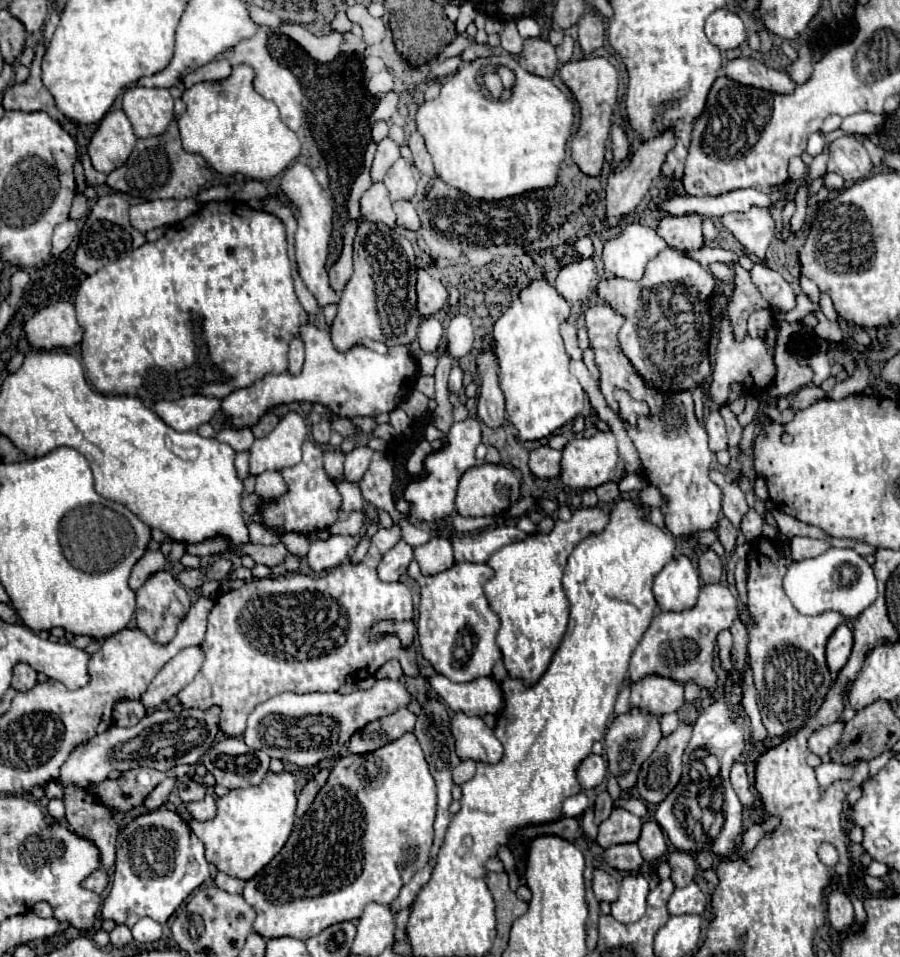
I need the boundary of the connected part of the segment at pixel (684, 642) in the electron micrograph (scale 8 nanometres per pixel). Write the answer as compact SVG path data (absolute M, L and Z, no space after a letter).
M703 585L699 593L699 601L693 609L687 611L661 611L653 617L651 625L639 639L635 651L629 659L627 679L631 683L637 683L639 679L647 675L659 675L675 679L681 685L695 683L703 689L713 691L717 687L719 675L713 671L713 659L715 659L715 643L717 635L723 629L729 629L735 619L743 619L745 623L753 623L751 615L741 607L739 599L733 595L733 591L723 585Z

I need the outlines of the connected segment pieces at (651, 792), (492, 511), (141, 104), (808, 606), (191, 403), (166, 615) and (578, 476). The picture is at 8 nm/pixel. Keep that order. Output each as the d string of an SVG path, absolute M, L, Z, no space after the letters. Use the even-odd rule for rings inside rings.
M679 725L675 733L661 739L657 749L645 759L637 789L649 803L661 803L677 785L681 777L681 755L691 737L691 725Z
M479 465L473 467L471 471L467 471L461 481L459 481L459 489L457 489L457 499L455 499L455 509L459 515L463 517L487 517L487 515L497 515L505 509L509 509L511 505L515 505L519 501L521 493L519 493L519 479L515 477L515 473L503 465Z
M129 87L123 93L123 111L137 137L161 135L175 117L169 89Z
M831 549L815 559L797 561L787 569L783 587L791 603L803 615L819 615L819 611L839 611L847 619L855 619L877 597L877 581L871 565L853 549Z
M189 395L189 397L177 399L177 401L157 401L153 405L153 411L175 431L195 431L199 425L211 421L213 413L219 411L219 405L221 405L219 399L209 399L203 395Z
M157 571L153 573L139 589L137 589L137 627L141 631L145 631L151 639L155 639L157 643L167 643L171 639L171 635L175 635L175 627L179 625L179 621L183 619L183 613L187 613L189 609L189 595L185 593L185 589L173 579L173 575L169 571ZM171 605L177 605L175 611L171 609Z
M597 431L593 437L577 437L569 441L563 449L561 461L561 481L573 489L595 489L613 479L617 469L617 439L611 431Z

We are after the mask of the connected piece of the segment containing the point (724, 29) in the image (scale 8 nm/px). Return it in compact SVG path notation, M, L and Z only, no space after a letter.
M717 9L715 13L711 13L707 17L705 35L721 51L735 49L747 39L743 21L739 19L737 13L729 11L729 9Z

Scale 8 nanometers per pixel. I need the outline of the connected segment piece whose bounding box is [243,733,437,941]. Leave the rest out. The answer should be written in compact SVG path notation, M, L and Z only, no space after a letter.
M403 733L399 739L379 747L377 751L337 759L313 805L295 821L285 847L271 859L269 865L245 883L243 897L257 913L253 931L265 939L289 935L305 941L319 935L329 925L361 917L363 907L371 901L393 903L403 887L401 865L411 865L411 859L415 859L421 867L429 859L433 845L435 803L435 781L413 733Z

